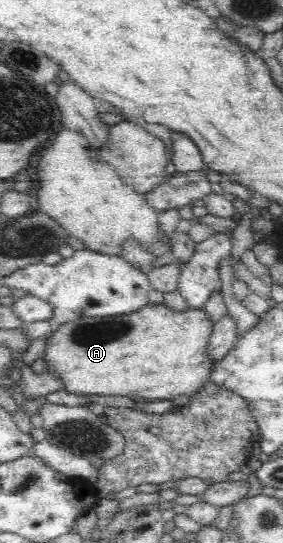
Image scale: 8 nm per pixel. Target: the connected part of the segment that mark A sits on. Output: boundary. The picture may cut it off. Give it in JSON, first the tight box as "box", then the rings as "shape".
{"box":[43,302,218,399],"shape":[[[148,302],[136,312],[116,316],[77,318],[68,324],[55,326],[43,353],[49,370],[57,372],[65,390],[80,394],[102,394],[102,396],[129,396],[131,399],[170,399],[172,396],[198,394],[210,381],[210,373],[218,362],[211,358],[208,343],[214,323],[203,308],[170,308],[162,303]]]}

